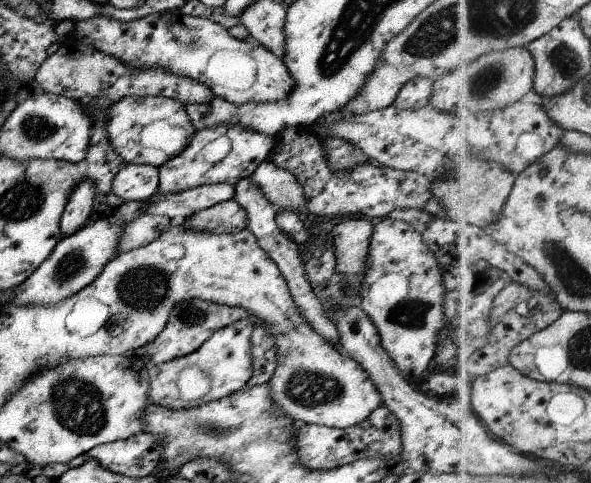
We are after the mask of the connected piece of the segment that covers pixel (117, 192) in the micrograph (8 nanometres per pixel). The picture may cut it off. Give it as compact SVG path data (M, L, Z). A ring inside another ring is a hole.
M124 164L112 178L112 193L124 202L146 201L156 193L157 173L157 168L151 165Z

